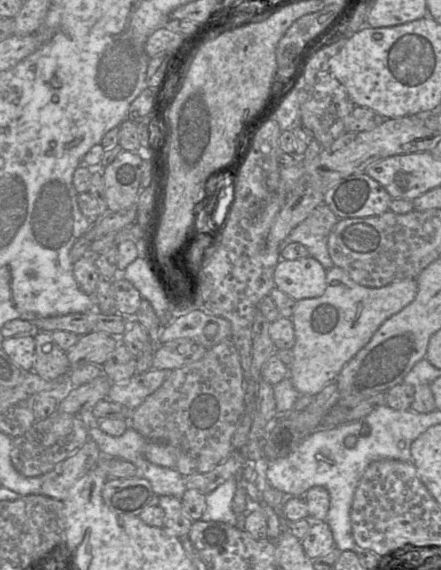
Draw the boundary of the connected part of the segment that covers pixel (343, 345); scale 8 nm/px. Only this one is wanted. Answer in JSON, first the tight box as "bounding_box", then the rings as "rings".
{"bounding_box":[289,267,418,396],"rings":[[[339,267],[327,270],[326,290],[320,297],[296,301],[291,321],[295,331],[295,344],[291,349],[293,363],[289,379],[303,395],[314,396],[327,384],[335,382],[342,368],[371,340],[374,333],[388,318],[401,311],[416,297],[418,285],[415,278],[394,281],[383,287],[366,287],[353,281]]]}

